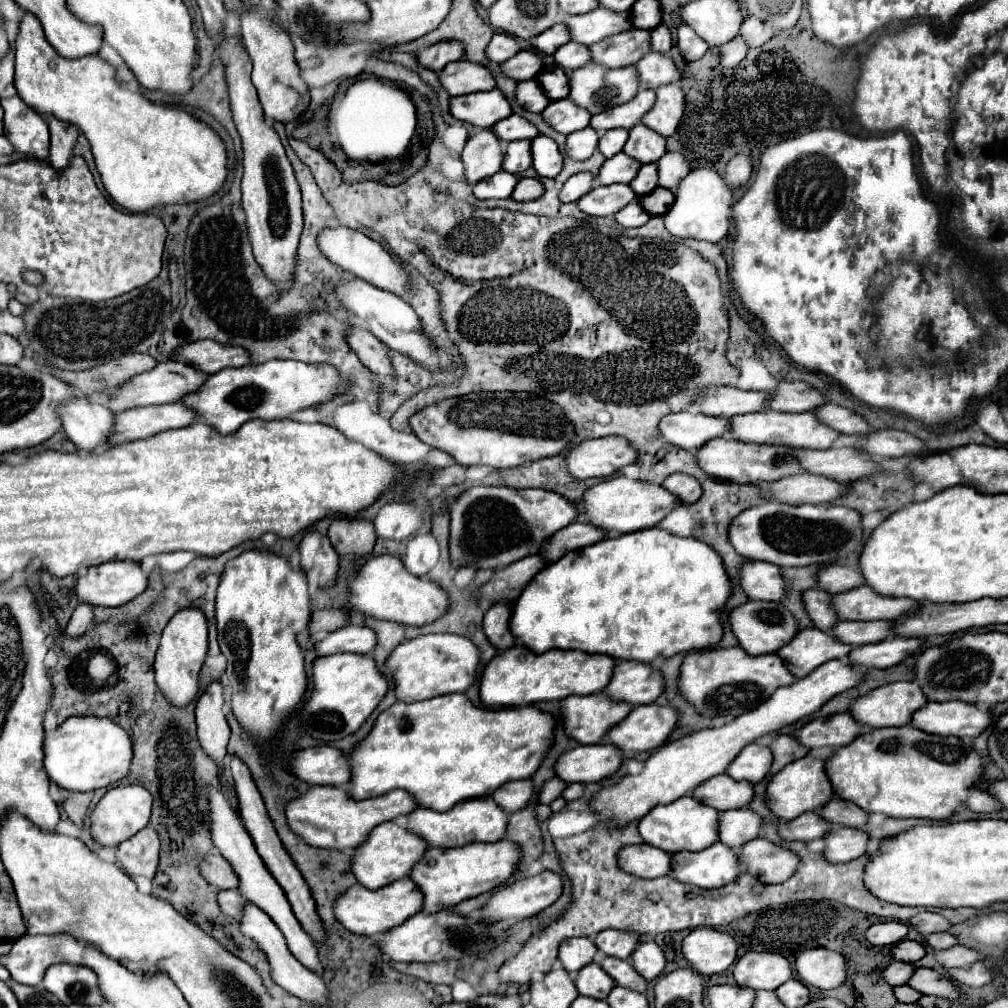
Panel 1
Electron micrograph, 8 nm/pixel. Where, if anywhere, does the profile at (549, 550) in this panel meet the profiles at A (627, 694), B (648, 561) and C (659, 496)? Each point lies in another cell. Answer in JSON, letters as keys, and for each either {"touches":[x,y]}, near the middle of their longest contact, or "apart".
{"A":"apart","B":{"touches":[576,550]},"C":{"touches":[595,525]}}

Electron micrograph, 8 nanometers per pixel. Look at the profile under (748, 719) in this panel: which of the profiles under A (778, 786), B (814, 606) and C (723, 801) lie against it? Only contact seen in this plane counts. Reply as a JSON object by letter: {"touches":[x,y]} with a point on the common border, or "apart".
{"A":"apart","B":"apart","C":{"touches":[706,780]}}

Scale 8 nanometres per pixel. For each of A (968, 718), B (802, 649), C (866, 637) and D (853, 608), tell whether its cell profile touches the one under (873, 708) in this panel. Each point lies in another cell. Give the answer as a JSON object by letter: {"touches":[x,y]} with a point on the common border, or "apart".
{"A":{"touches":[917,711]},"B":"apart","C":"apart","D":"apart"}

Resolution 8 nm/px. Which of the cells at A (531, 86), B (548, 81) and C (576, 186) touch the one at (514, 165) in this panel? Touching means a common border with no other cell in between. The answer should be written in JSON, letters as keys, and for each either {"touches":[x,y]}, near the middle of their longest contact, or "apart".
{"A":"apart","B":"apart","C":"apart"}

